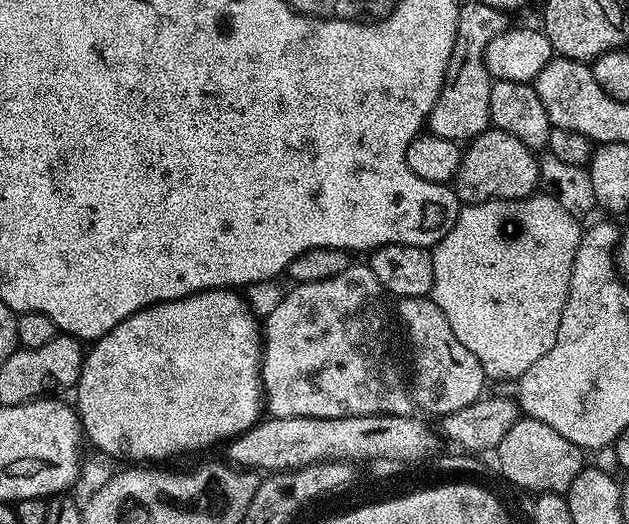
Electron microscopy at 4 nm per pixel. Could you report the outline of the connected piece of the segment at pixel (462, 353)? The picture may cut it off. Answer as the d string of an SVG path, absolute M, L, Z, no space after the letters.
M430 296L405 297L398 305L399 317L407 328L411 357L415 360L414 404L418 408L420 405L424 414L446 415L461 411L461 407L469 407L469 403L484 396L485 378L481 363L477 355L473 355L473 351L469 351L469 347L457 339L453 327L449 327L449 319L445 319L445 311L441 311L441 307L437 307Z

